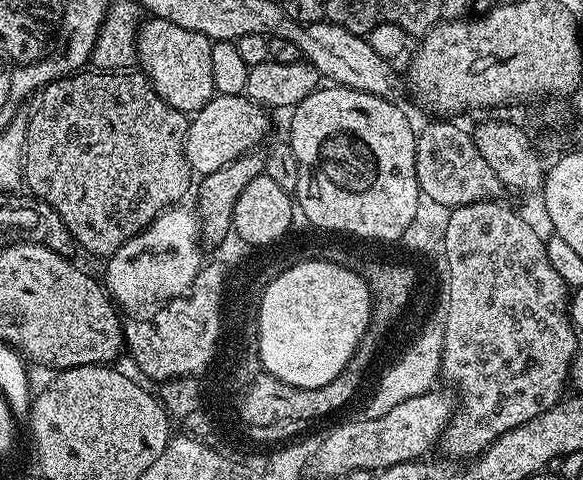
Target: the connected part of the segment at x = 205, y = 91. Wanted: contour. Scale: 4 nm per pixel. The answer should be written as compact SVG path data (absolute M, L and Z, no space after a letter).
M160 17L144 20L139 29L137 51L138 68L151 80L151 85L169 107L188 115L199 113L216 96L213 87L213 71L209 67L211 54L211 38L197 31L189 31L185 27L177 27L177 23L169 23Z

